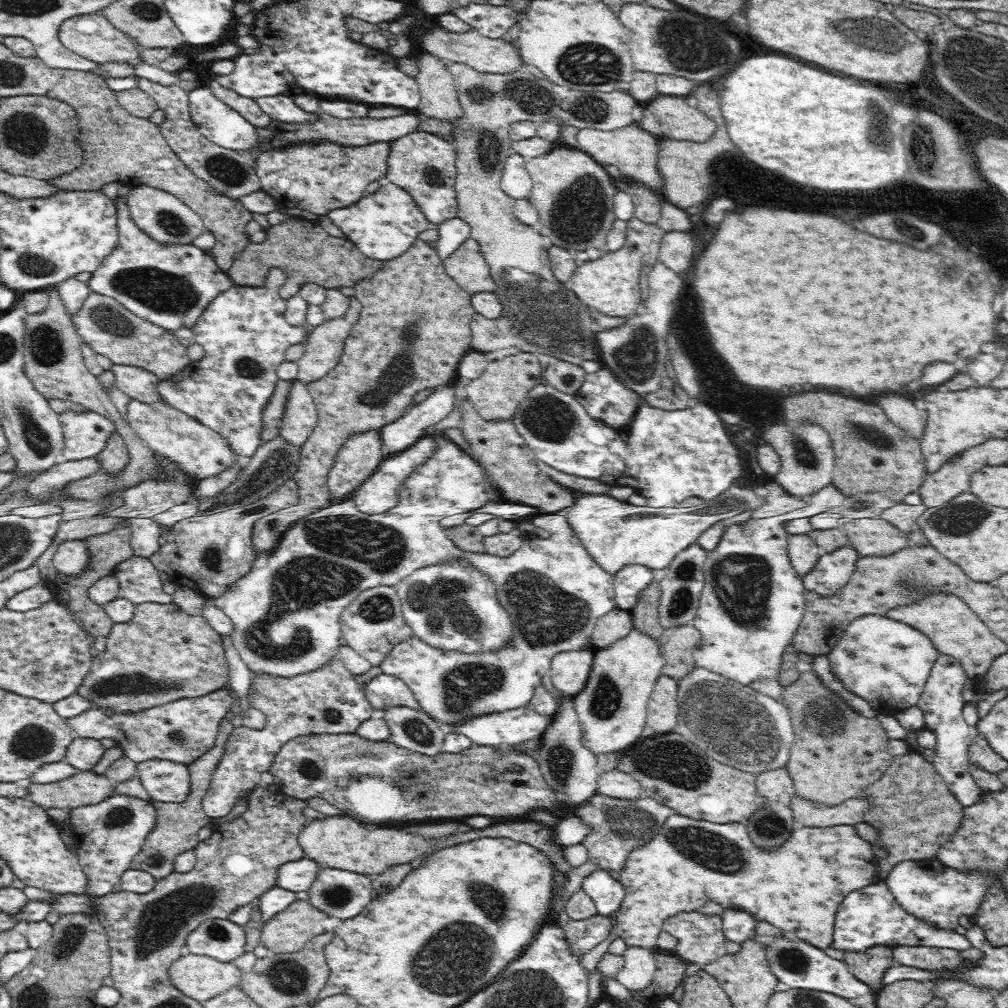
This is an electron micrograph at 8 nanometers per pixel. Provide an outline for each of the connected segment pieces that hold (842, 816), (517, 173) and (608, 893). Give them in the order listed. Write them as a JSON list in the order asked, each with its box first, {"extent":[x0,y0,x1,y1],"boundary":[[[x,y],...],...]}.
[{"extent":[791,795,871,828],"boundary":[[[798,795],[791,800],[794,821],[798,826],[827,828],[837,825],[856,826],[864,822],[871,806],[867,798],[856,796],[843,803],[828,806],[820,802],[803,799]]]},{"extent":[499,153,532,200],"boundary":[[[518,153],[506,158],[499,185],[514,200],[526,199],[532,186],[532,179],[525,167],[526,159]]]},{"extent":[581,869,625,917],"boundary":[[[600,869],[584,878],[581,889],[594,901],[598,914],[607,917],[621,907],[625,894],[623,884]]]}]

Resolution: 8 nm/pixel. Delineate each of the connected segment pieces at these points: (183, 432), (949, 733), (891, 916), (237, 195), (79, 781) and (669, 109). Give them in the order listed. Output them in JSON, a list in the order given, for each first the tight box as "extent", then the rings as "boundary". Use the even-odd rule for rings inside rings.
[{"extent":[127,399,239,481],"boundary":[[[130,399],[127,404],[127,412],[127,423],[140,440],[148,445],[148,448],[152,449],[155,454],[160,454],[160,456],[168,458],[168,461],[175,462],[195,481],[224,473],[224,470],[231,469],[232,464],[236,464],[238,460],[239,456],[230,449],[230,445],[220,433],[216,433],[208,425],[204,425],[168,403],[151,404]]]},{"extent":[917,655,984,806],"boundary":[[[940,655],[933,664],[929,678],[924,686],[917,708],[924,714],[925,728],[936,735],[936,753],[938,758],[932,761],[933,768],[941,774],[948,785],[952,796],[962,806],[972,806],[983,796],[984,791],[976,784],[975,778],[968,771],[968,752],[972,745],[973,729],[966,724],[963,718],[965,702],[963,690],[968,682],[968,677],[963,666],[952,656]]]},{"extent":[832,880,974,952],"boundary":[[[878,880],[871,885],[852,891],[844,897],[837,906],[837,913],[833,926],[832,948],[838,950],[855,950],[862,952],[870,946],[938,946],[938,948],[954,948],[954,950],[968,950],[974,943],[970,935],[964,936],[956,931],[936,929],[928,922],[917,919],[908,914],[896,901],[884,880]]]},{"extent":[139,78,261,200],"boundary":[[[141,78],[139,89],[147,92],[158,103],[158,108],[166,113],[164,122],[159,124],[159,127],[169,148],[178,155],[178,158],[192,173],[204,179],[213,191],[226,195],[232,200],[240,200],[246,194],[261,190],[256,169],[252,168],[254,158],[248,158],[248,154],[240,154],[240,151],[222,148],[209,141],[191,119],[188,92],[180,88],[179,84],[164,86],[147,78]]]},{"extent":[17,770,117,809],"boundary":[[[93,770],[79,771],[70,778],[50,784],[36,784],[29,779],[17,783],[27,788],[29,800],[44,809],[75,809],[99,803],[117,794],[110,779]]]},{"extent":[650,96,718,143],"boundary":[[[660,96],[650,102],[650,110],[674,140],[703,143],[710,140],[718,126],[713,118],[686,103],[685,97]]]}]

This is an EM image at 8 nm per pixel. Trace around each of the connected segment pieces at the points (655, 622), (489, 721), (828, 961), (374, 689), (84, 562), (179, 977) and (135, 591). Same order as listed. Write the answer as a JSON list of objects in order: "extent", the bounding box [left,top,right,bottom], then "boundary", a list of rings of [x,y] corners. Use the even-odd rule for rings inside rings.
[{"extent":[630,579,665,637],"boundary":[[[653,579],[647,588],[640,593],[636,606],[630,610],[633,620],[633,628],[642,632],[660,637],[665,629],[660,624],[659,604],[661,599],[661,586],[659,581]]]},{"extent":[447,706,552,748],"boundary":[[[527,706],[516,708],[516,710],[500,712],[500,714],[480,715],[478,718],[469,718],[466,722],[454,725],[453,728],[449,728],[448,726],[447,731],[459,732],[467,736],[476,746],[509,746],[513,748],[514,746],[524,744],[524,742],[541,738],[552,720],[552,716],[540,715],[536,711],[533,711],[530,706]]]},{"extent":[765,935,872,999],"boundary":[[[794,935],[775,937],[772,942],[765,944],[766,954],[772,972],[778,977],[780,982],[795,988],[806,990],[817,990],[829,992],[845,999],[855,999],[866,993],[872,992],[872,986],[857,980],[847,969],[843,960],[833,960],[824,953],[824,950],[806,941],[796,938]]]},{"extent":[365,673,422,712],"boundary":[[[382,673],[372,682],[365,684],[365,694],[375,712],[396,706],[422,710],[406,683],[389,674]]]},{"extent":[53,540,90,574],"boundary":[[[84,540],[60,543],[53,557],[53,565],[57,572],[64,574],[80,574],[88,569],[90,554]]]},{"extent":[168,952,242,1003],"boundary":[[[185,952],[168,970],[172,985],[199,1003],[238,986],[242,971],[232,963]]]},{"extent":[112,555,173,605],"boundary":[[[133,555],[117,564],[112,573],[119,580],[121,596],[134,605],[144,602],[172,603],[173,596],[163,591],[161,573],[149,558]]]}]

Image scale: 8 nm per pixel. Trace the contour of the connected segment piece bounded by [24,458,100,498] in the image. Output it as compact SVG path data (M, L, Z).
M96 458L68 461L61 460L57 465L54 465L52 468L45 470L36 478L36 480L31 480L28 482L28 485L24 488L31 496L37 496L37 498L46 498L50 492L54 490L60 490L62 487L66 487L70 482L74 480L79 480L91 475L94 475L96 472L99 472L100 463Z

